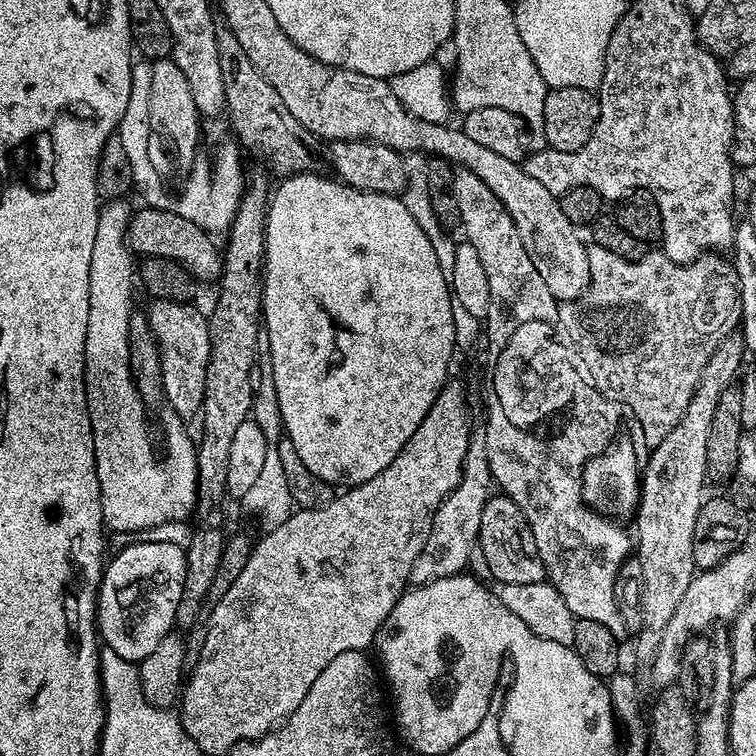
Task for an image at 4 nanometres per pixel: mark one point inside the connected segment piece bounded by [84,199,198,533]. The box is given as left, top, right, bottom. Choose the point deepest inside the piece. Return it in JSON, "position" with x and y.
{"position":[138,490]}

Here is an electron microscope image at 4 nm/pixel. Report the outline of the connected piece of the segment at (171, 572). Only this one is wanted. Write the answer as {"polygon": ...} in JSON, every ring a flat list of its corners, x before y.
{"polygon":[[144,540,141,544,128,544,116,557,109,559,104,566,104,575,100,578,100,590,96,594,96,627,98,636,107,647,126,658,139,662,151,654,158,642,173,631,176,624,176,611,182,602,184,583,186,582,185,549,168,540]]}

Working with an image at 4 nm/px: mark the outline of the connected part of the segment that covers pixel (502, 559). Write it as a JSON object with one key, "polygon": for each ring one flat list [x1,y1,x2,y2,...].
{"polygon":[[493,494,482,510,482,526,478,546,486,554,486,566,490,566,492,580,497,585,545,582,544,563,538,554,532,537,532,528,526,522,522,510,509,496]]}

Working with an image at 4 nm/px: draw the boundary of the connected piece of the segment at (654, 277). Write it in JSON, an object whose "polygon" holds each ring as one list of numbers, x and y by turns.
{"polygon":[[589,243,587,249,590,264,588,291,579,296,577,300,565,300,559,305,559,331,563,335,568,335,569,341,567,340,567,343,576,349,579,363,585,373,587,373,586,371,589,372,587,375,594,381,595,387,619,398,621,401,624,399,628,403,629,410,632,411,633,418,640,423,640,432,644,435,645,442,648,443,648,446,655,446,658,442,662,442,662,438,666,438,666,434,670,434,670,430,674,430,674,426,678,426,682,414,686,414,686,406,690,406,690,398,698,386,702,370,706,366,706,362,710,362,710,354,714,354,714,350,719,346,720,341,739,325,740,286,736,283,733,265,725,257,724,261,720,257,723,255,720,254,705,254,693,260,690,264,675,264,670,257,664,255,663,251,660,250,650,250,640,260,623,260,614,254,610,254,610,250,602,250,602,246,594,243]]}

